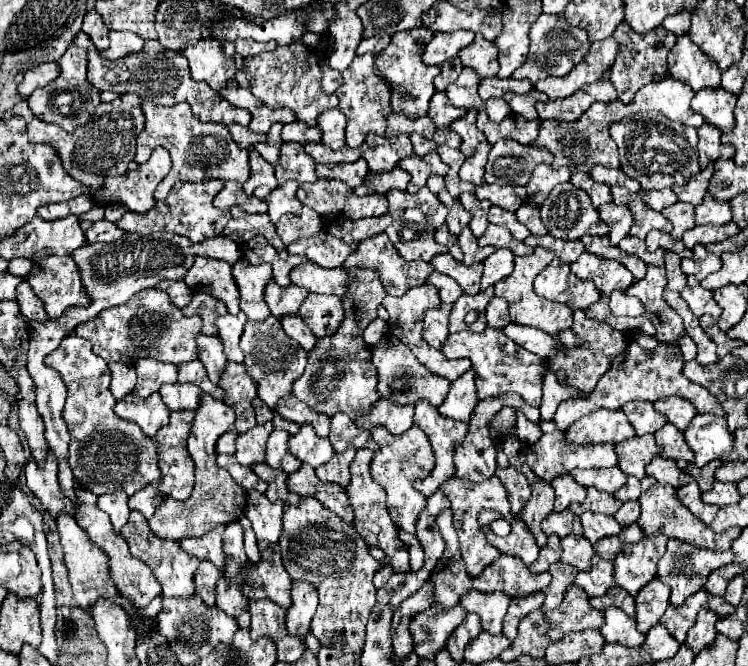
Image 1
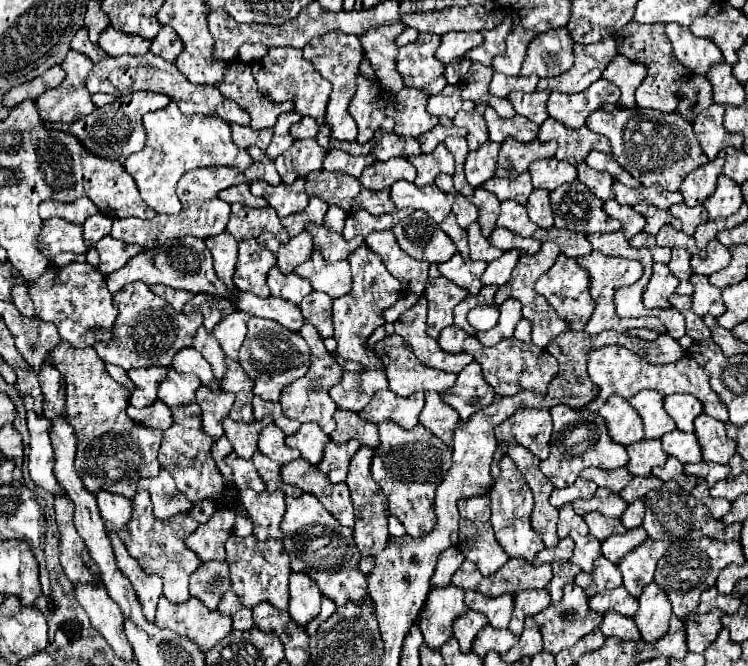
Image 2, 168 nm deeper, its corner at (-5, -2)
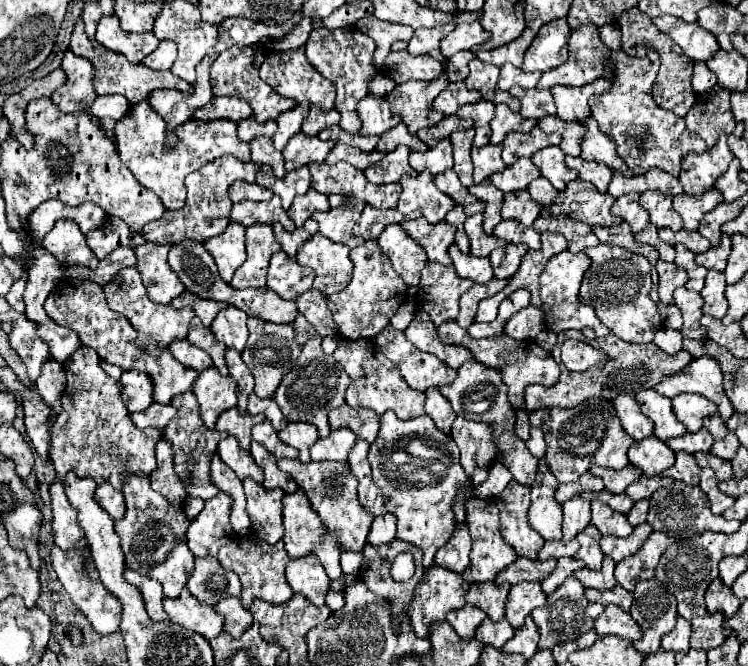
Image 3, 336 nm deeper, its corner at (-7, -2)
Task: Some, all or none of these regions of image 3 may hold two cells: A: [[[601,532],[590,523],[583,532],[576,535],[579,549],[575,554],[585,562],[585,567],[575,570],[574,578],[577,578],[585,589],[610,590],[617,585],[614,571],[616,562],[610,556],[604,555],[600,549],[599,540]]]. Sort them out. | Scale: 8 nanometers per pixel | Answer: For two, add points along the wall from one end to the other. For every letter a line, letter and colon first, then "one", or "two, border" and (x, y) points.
A: two, border (605, 555), (598, 570), (584, 567)

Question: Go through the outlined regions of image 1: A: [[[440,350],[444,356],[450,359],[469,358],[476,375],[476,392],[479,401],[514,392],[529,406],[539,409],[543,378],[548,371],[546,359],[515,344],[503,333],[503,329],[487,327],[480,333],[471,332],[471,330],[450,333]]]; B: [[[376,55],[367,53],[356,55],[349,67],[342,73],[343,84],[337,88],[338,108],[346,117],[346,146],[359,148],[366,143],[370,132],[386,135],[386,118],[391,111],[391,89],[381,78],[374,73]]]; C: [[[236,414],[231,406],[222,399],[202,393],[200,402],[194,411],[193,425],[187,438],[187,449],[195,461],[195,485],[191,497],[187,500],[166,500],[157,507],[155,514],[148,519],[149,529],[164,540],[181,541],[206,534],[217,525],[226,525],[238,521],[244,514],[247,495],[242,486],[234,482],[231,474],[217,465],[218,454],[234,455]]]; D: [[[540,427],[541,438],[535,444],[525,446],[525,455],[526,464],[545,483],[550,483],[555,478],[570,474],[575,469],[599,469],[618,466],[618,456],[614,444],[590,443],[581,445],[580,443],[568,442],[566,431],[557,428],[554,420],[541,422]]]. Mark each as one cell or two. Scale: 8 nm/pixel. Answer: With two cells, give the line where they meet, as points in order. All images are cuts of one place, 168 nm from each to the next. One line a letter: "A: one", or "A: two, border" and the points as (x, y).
A: one
B: one
C: two, border (233, 429), (231, 428), (215, 442), (214, 451), (217, 454)
D: one

